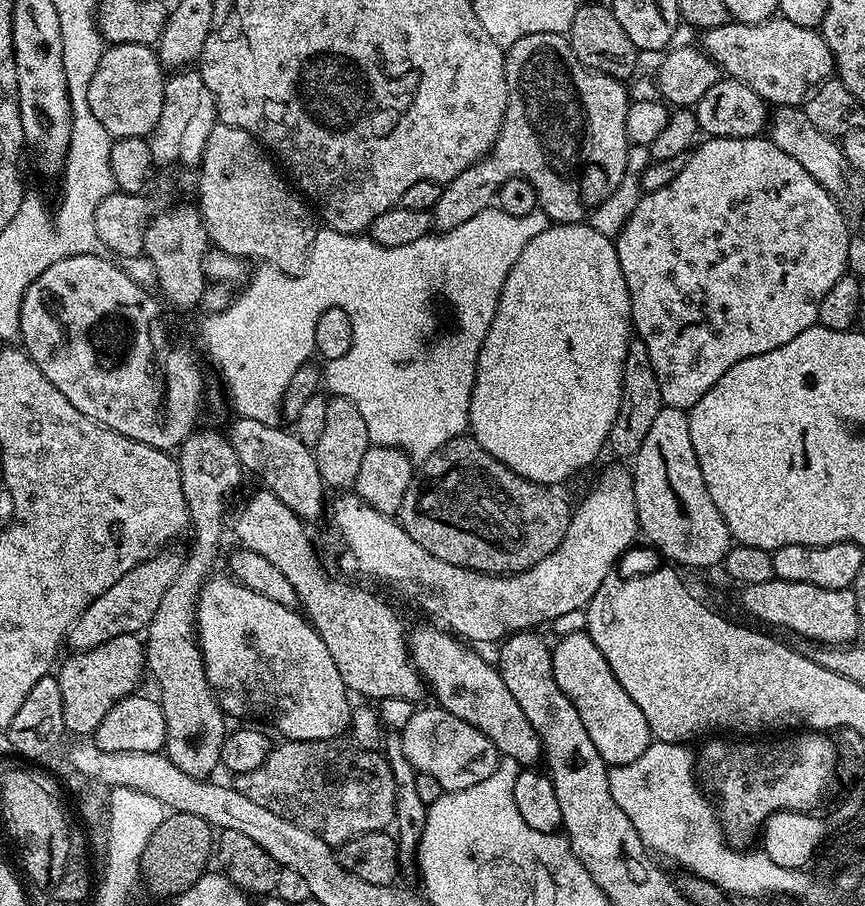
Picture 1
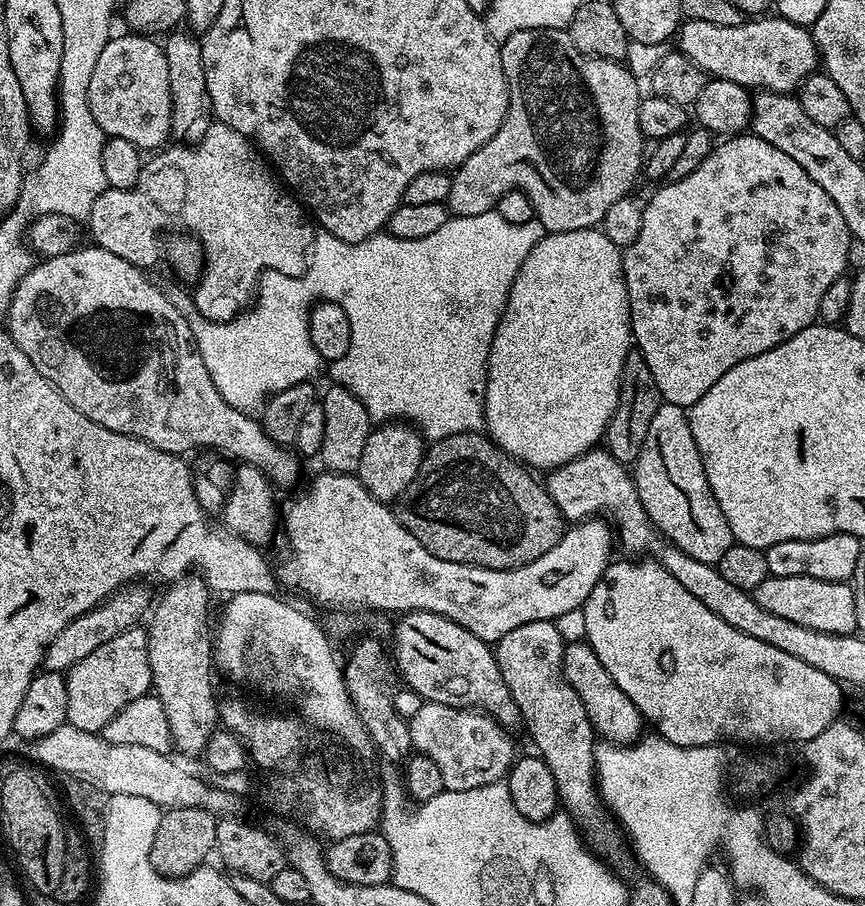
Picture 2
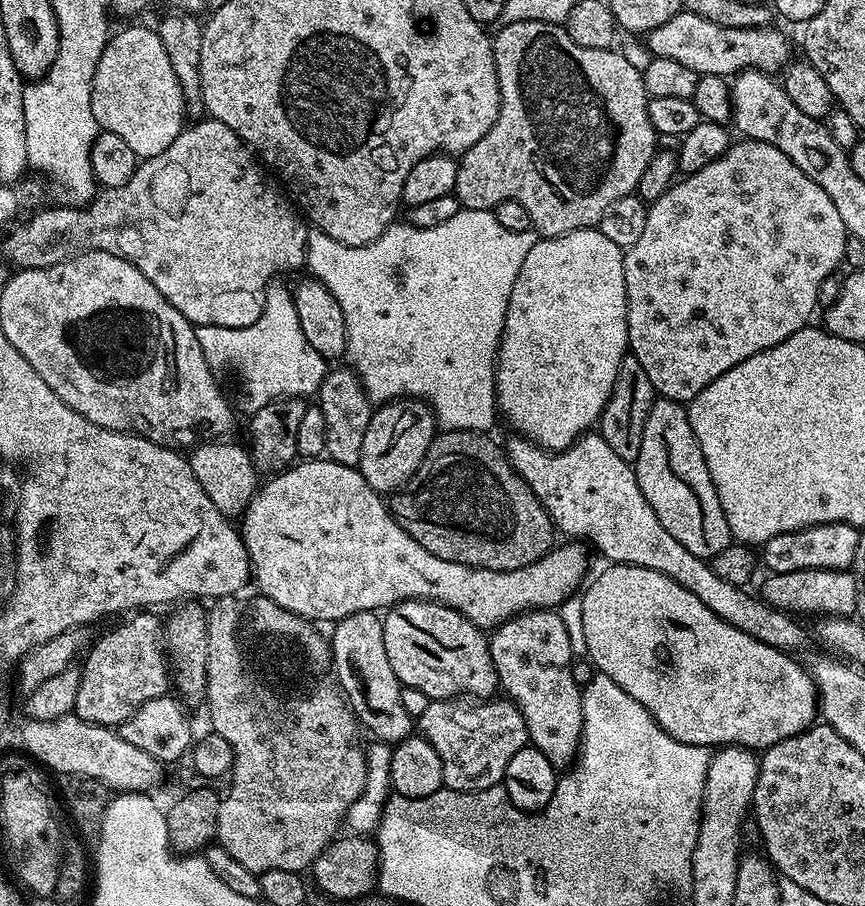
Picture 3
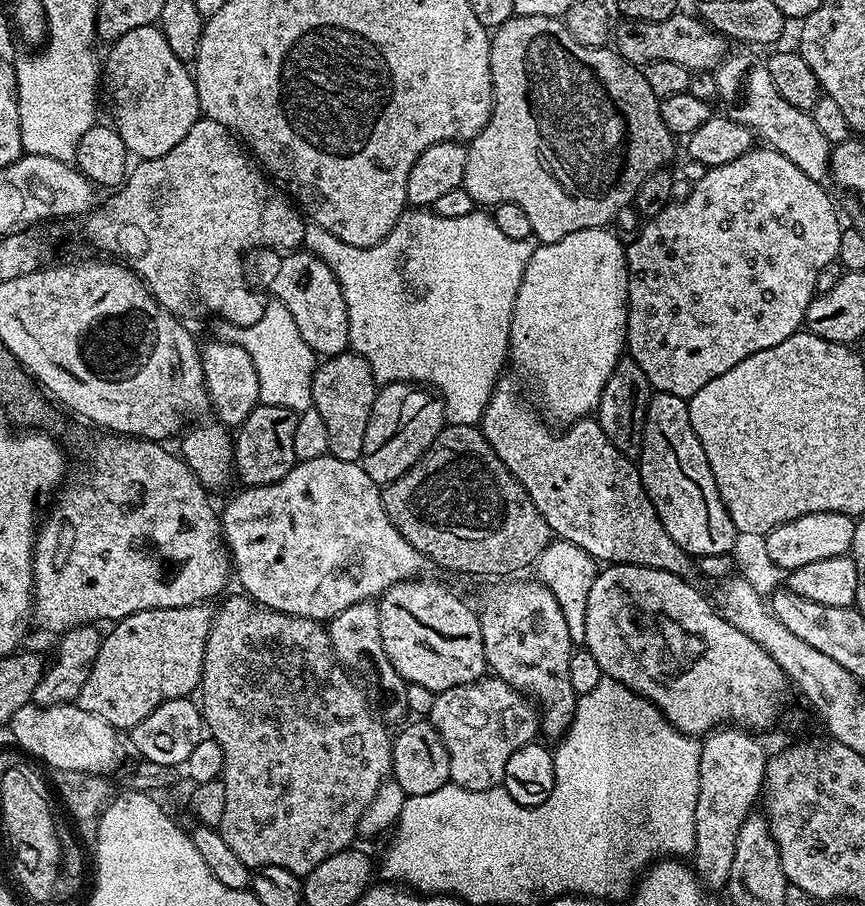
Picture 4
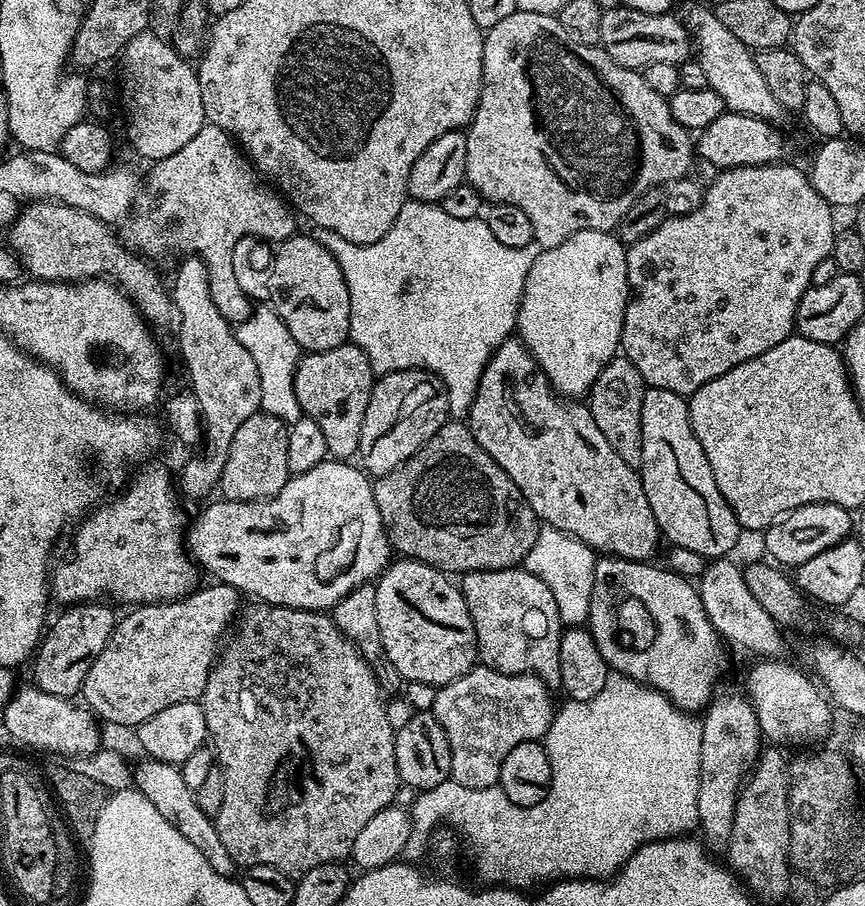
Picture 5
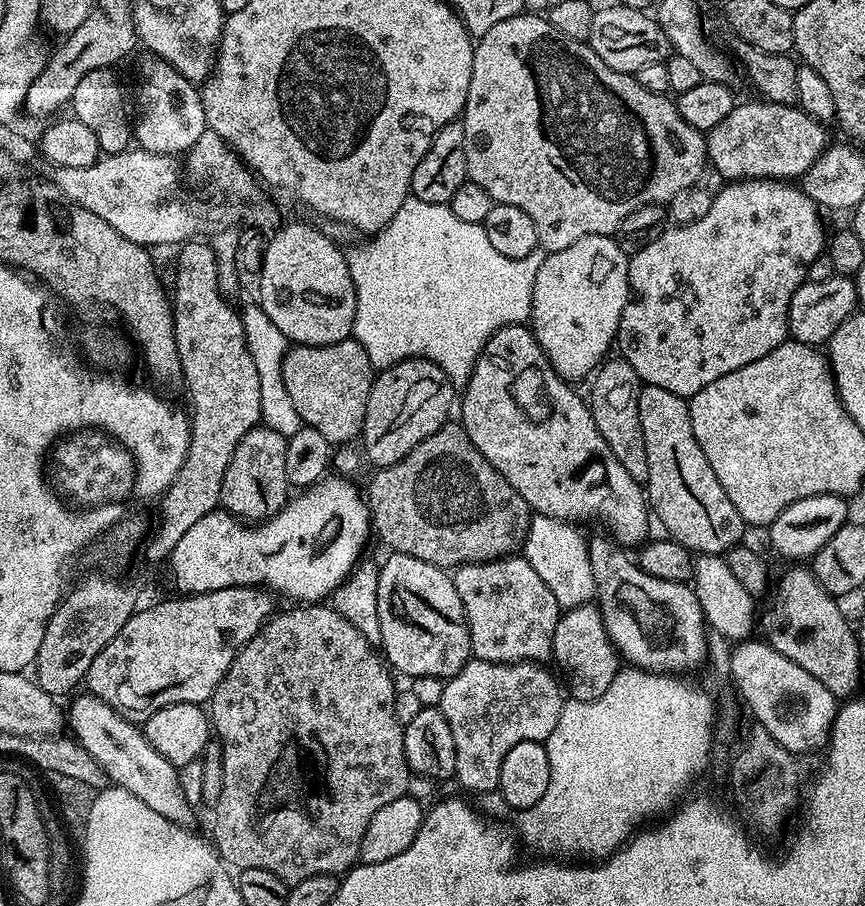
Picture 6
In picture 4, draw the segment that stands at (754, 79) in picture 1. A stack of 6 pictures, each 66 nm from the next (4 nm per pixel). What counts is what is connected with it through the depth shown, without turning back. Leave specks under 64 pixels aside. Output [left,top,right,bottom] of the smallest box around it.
[614,10,726,74]

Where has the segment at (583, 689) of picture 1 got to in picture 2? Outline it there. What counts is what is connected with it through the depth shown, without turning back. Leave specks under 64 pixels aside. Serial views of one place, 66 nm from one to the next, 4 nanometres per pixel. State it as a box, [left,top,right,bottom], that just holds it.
[563,641,644,745]

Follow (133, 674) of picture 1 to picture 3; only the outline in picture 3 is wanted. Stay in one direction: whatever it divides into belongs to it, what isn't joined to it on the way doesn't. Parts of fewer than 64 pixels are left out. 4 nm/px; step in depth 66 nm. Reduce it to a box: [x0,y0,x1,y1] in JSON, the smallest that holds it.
[75,610,170,726]

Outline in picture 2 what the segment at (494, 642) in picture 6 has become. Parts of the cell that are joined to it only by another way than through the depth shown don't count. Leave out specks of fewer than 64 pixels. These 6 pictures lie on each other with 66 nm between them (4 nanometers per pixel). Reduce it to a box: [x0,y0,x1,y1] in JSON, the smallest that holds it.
[494,620,626,861]

